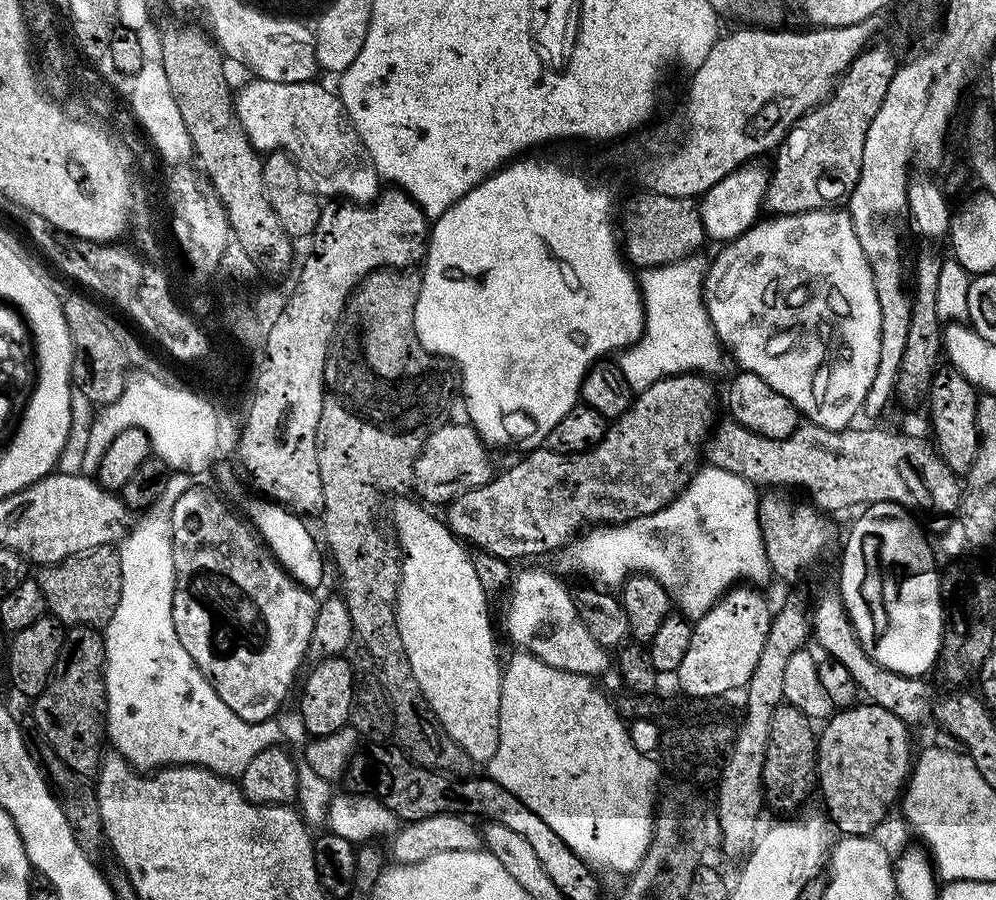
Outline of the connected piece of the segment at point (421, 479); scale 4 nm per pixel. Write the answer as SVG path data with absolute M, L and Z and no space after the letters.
M441 423L432 429L422 450L416 455L412 467L412 484L417 492L415 495L429 505L444 506L466 490L490 482L494 475L494 467L492 468L492 456L488 452L491 452L489 445L484 443L471 424Z

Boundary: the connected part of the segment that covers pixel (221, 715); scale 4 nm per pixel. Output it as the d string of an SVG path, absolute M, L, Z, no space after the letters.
M173 471L166 482L166 490L162 490L162 498L158 498L156 505L147 509L141 515L144 517L141 520L139 517L132 527L129 528L127 536L119 541L118 551L120 554L120 565L122 566L122 594L118 598L118 606L114 610L114 614L102 628L104 638L106 736L110 744L112 740L113 746L116 747L113 749L137 770L159 770L165 766L195 764L201 768L209 768L210 771L216 772L220 776L238 778L246 770L246 766L250 766L250 761L254 759L254 754L262 754L262 750L275 748L281 743L280 724L278 722L279 719L276 718L254 722L253 724L238 718L238 714L234 714L234 710L230 710L230 706L226 706L226 702L222 702L222 698L218 698L214 686L210 686L210 682L202 674L202 670L198 670L194 658L190 658L190 654L186 654L186 646L182 646L182 642L178 642L178 634L174 630L174 618L172 617L172 595L174 594L174 578L176 577L174 574L174 550L172 549L172 507L178 498L182 498L182 494L186 494L188 488L193 487L193 484L193 477L189 476L187 472Z

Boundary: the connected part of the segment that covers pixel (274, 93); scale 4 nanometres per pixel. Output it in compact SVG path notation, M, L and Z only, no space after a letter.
M257 78L249 79L250 82L241 92L234 96L236 117L252 143L253 148L261 154L270 152L287 152L299 166L301 173L306 177L307 183L321 197L343 198L348 202L357 204L370 204L382 191L382 181L376 174L364 143L352 128L352 121L344 112L344 104L339 95L312 80L300 82L270 82Z

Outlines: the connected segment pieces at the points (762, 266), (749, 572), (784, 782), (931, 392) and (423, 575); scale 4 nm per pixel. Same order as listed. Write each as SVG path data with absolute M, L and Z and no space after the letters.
M843 207L819 208L809 212L800 212L797 216L773 215L772 220L765 219L747 228L736 240L729 240L715 257L711 257L708 270L704 273L704 305L710 314L710 322L714 326L716 336L721 345L740 363L745 372L758 374L778 394L786 394L790 402L800 412L801 417L823 428L849 427L852 420L864 407L866 390L870 390L870 382L874 382L874 374L878 370L878 350L880 349L880 331L882 330L882 310L878 310L878 294L874 294L874 278L870 274L870 266L866 262L866 254L862 250L862 242L858 242L858 234L854 230L852 216Z
M701 467L692 473L692 481L662 510L628 520L624 524L605 524L585 532L588 533L581 540L569 539L559 549L560 564L566 571L589 576L592 579L589 581L604 586L623 585L630 574L650 575L665 588L673 605L688 618L705 616L737 582L764 586L760 584L773 579L772 567L766 558L766 546L762 542L757 489L738 474L730 474L730 470Z
M787 702L776 709L774 718L770 718L770 742L766 746L766 762L762 770L764 799L769 809L777 808L780 814L795 813L801 807L799 804L814 792L814 785L817 783L817 739L814 721L802 714L802 710Z
M944 366L932 378L926 397L926 409L932 418L932 436L934 447L941 460L950 466L952 473L963 478L968 475L970 466L974 466L980 435L976 425L976 401L978 389L954 367Z
M396 498L391 501L392 504L392 528L391 531L394 533L395 539L398 541L400 546L400 582L396 590L396 617L398 618L398 630L402 634L402 646L406 646L406 658L410 658L410 666L414 670L414 678L418 682L418 686L422 690L424 695L424 703L430 709L431 715L434 717L437 724L443 728L444 732L454 742L458 742L458 746L462 746L462 750L466 750L466 754L474 762L486 762L490 758L494 758L494 750L498 750L498 714L500 713L500 678L502 675L502 660L496 657L496 636L492 633L492 620L488 617L488 599L490 599L489 593L482 586L482 582L478 578L478 574L474 570L472 565L472 556L470 555L469 549L465 547L463 543L456 537L452 531L448 529L447 523L443 519L440 520L436 516L431 516L427 512L429 509L425 507L423 503L417 502L415 499L412 500L400 500L404 498Z

